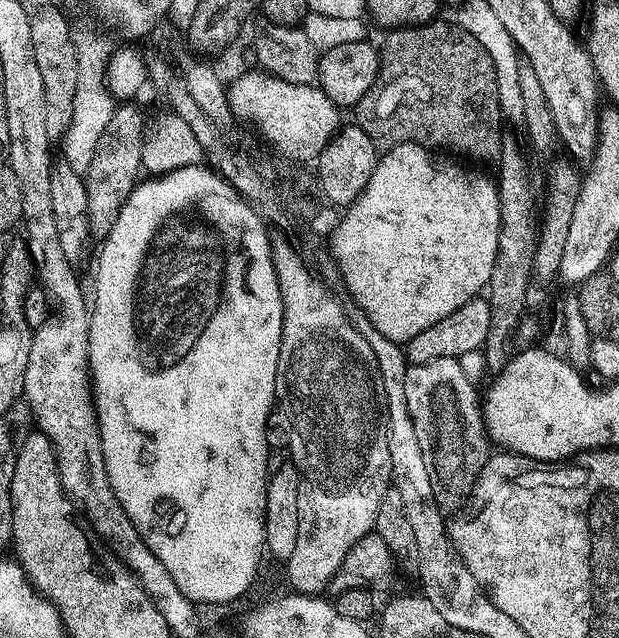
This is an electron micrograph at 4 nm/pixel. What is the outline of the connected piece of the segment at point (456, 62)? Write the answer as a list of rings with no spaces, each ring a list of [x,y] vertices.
[[[441,18],[411,27],[399,27],[386,34],[389,36],[385,44],[379,47],[381,68],[375,77],[375,85],[363,93],[355,108],[356,126],[365,130],[367,137],[371,137],[379,149],[388,149],[400,143],[417,143],[430,149],[442,147],[445,150],[442,152],[454,156],[500,160],[503,112],[497,96],[497,74],[493,71],[491,57],[487,49],[483,49],[483,45],[467,33],[467,29],[455,21],[449,20],[448,23]]]

